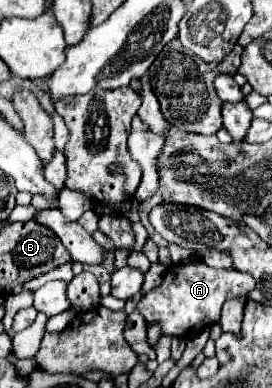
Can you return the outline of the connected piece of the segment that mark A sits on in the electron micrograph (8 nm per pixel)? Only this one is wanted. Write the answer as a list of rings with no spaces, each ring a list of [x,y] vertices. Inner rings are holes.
[[[202,261],[190,263],[174,263],[166,267],[164,281],[142,295],[136,303],[136,311],[144,317],[146,325],[160,325],[162,335],[170,337],[188,337],[204,327],[218,323],[222,305],[234,297],[248,297],[254,289],[254,277],[250,273],[242,273],[236,269],[214,269]]]

